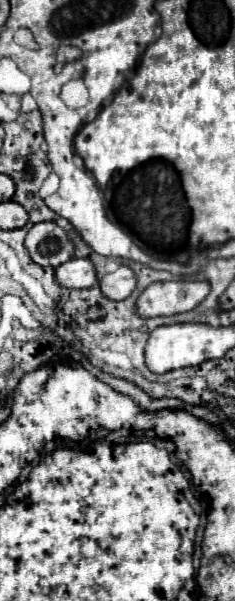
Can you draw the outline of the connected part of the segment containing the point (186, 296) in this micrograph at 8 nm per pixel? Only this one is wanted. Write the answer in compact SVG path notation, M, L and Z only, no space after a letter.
M166 281L152 283L136 303L140 317L158 317L192 311L210 293L208 281Z

